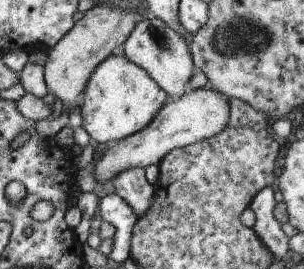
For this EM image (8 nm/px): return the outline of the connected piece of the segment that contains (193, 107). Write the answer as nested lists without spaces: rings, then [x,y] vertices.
[[[195,88],[191,90],[188,94],[183,93],[181,96],[177,97],[175,100],[168,100],[161,108],[159,112],[153,116],[153,120],[147,123],[147,126],[141,128],[132,134],[131,136],[125,137],[119,142],[113,142],[106,146],[100,147],[103,152],[101,152],[101,158],[95,162],[95,169],[93,176],[95,176],[95,181],[99,184],[115,178],[121,170],[129,170],[133,166],[155,166],[159,164],[159,161],[167,154],[175,149],[184,148],[187,145],[192,145],[196,142],[201,142],[206,138],[211,138],[215,134],[219,134],[227,120],[229,120],[229,97],[217,90],[211,90],[211,88]]]

